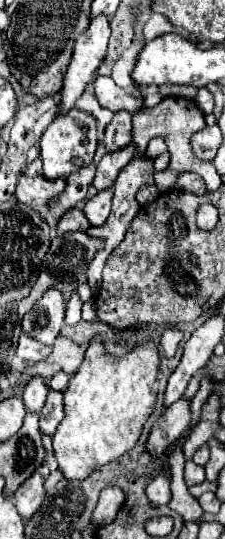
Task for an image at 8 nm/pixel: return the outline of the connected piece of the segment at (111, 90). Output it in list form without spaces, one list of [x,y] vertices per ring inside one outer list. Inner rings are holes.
[[[97,76],[95,84],[93,84],[93,94],[99,100],[99,104],[103,108],[109,108],[111,112],[119,112],[119,110],[127,110],[131,114],[143,110],[143,96],[139,90],[135,90],[135,86],[129,88],[119,88],[113,78],[109,76]]]

